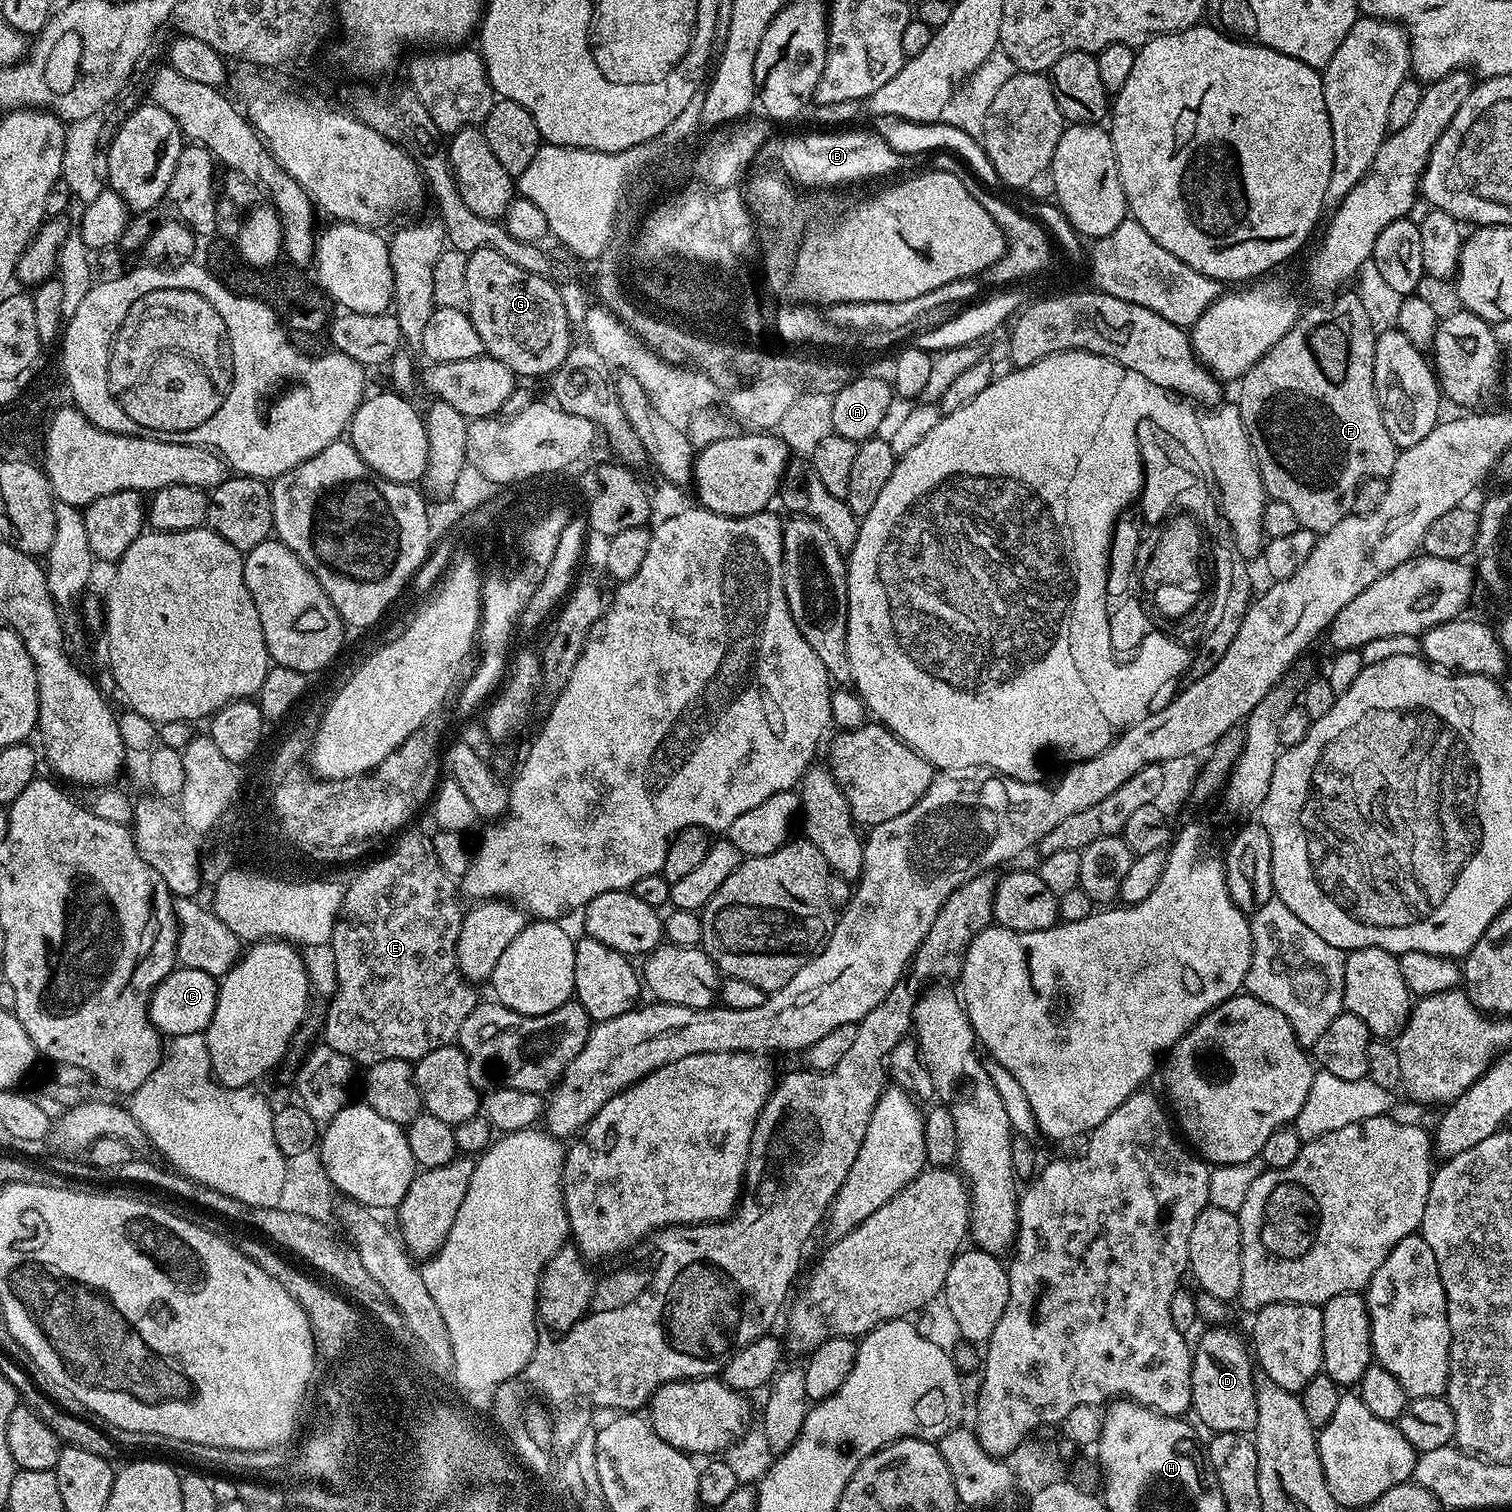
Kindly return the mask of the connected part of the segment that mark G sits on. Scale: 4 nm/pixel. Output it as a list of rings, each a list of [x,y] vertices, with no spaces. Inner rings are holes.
[[[478,249],[468,254],[466,286],[470,293],[470,306],[467,314],[474,322],[474,330],[478,330],[478,338],[482,338],[485,353],[498,358],[498,362],[503,362],[505,366],[510,366],[510,370],[520,378],[551,377],[568,351],[574,347],[572,328],[568,325],[570,317],[560,297],[560,288],[550,281],[548,276],[540,276],[515,265],[498,250]]]

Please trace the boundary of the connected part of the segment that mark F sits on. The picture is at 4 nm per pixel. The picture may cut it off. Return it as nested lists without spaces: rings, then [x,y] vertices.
[[[1348,292],[1345,296],[1340,296],[1337,300],[1322,305],[1321,308],[1312,308],[1307,312],[1308,309],[1299,317],[1292,329],[1280,341],[1274,343],[1273,348],[1265,353],[1256,364],[1250,366],[1244,376],[1238,380],[1238,385],[1240,385],[1238,407],[1242,414],[1242,422],[1246,426],[1246,434],[1252,443],[1256,465],[1260,468],[1260,477],[1264,483],[1265,492],[1271,499],[1286,502],[1286,506],[1291,506],[1294,514],[1298,517],[1301,528],[1323,534],[1334,530],[1334,526],[1338,526],[1338,522],[1342,522],[1347,516],[1353,515],[1355,508],[1352,507],[1356,504],[1356,491],[1359,490],[1360,483],[1363,480],[1368,480],[1371,476],[1387,478],[1392,475],[1398,449],[1386,430],[1386,422],[1382,422],[1382,410],[1376,397],[1374,346],[1376,345],[1378,332],[1377,329],[1372,329],[1372,316],[1368,313],[1367,306],[1354,293]]]

